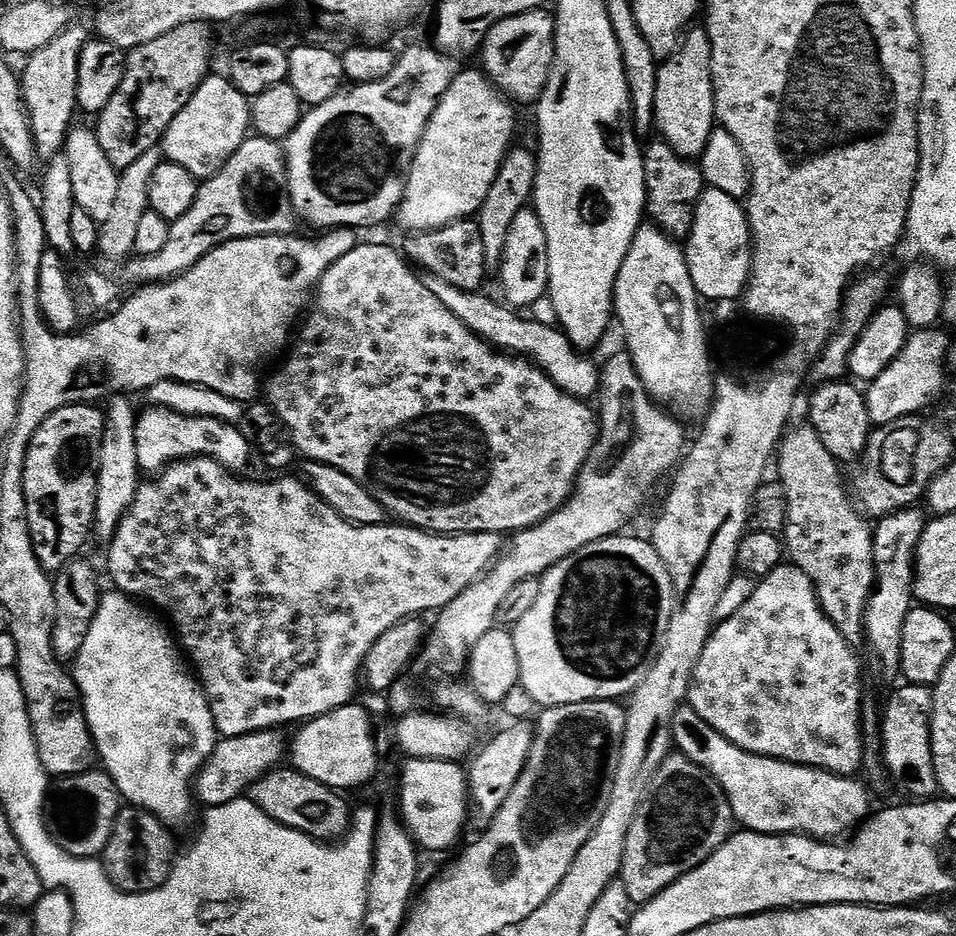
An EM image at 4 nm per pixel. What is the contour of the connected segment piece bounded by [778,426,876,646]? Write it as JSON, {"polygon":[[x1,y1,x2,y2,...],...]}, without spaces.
{"polygon":[[793,427,778,445,778,482,786,490,788,503,788,521,782,533,786,556,810,578,826,618,856,646,865,639,864,615,876,587,873,529,854,507,845,477,840,477,841,465,822,446,816,431,803,427]]}

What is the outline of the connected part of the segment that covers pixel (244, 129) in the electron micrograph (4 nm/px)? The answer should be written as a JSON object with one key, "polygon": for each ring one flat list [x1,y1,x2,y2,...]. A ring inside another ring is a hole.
{"polygon":[[209,74,198,86,198,90,192,95,190,102,186,102,186,106,182,106,182,110,178,110,178,118,174,118,174,122,170,122,162,141,162,156,167,163,177,164,184,167,185,170,190,170,190,174,194,174,197,180,203,182,214,174,218,174,218,170,222,170,226,166,226,162,235,154,238,146,242,146,242,142,248,139,251,128,252,110,249,97,244,96,234,87,227,75]]}

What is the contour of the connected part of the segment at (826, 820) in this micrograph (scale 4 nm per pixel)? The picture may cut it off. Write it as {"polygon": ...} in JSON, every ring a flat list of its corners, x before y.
{"polygon":[[681,706,681,708,677,710,676,716,672,720,672,742,675,751,679,753,679,755,690,758,690,762,702,766,702,770,706,770,714,779,716,779,718,786,722,786,722,790,726,794,726,798,732,807,732,812,736,816,736,824,739,825,741,829,750,832,760,832,764,836,815,836,817,840,836,842,841,838,847,837,849,833,859,828,873,811,872,796,868,793,866,785,859,784,859,779,850,776,835,776,835,774,823,768,808,768,804,764,791,764,785,760,775,760,769,756,759,756,753,752,742,750,742,746,734,746,734,742,730,742,730,738,718,734,718,730,714,730,714,726,710,726,710,722,706,722,706,718,699,716,691,706]]}

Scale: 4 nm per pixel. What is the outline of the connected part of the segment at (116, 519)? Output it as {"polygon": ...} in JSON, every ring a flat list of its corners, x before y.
{"polygon":[[116,394,111,397,108,408,106,407,106,423,104,426,104,441,100,451,100,473,98,474,98,490,96,491,96,523,94,525,95,539,111,542,122,518,128,513,128,507,136,500,136,491,142,483,142,473,138,466,138,446,134,442,136,429,137,409,132,409,132,404,127,395]]}

